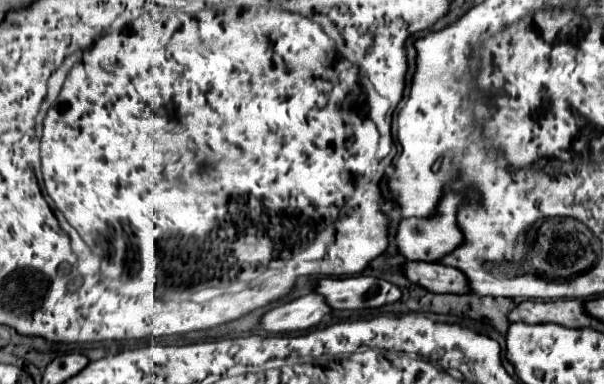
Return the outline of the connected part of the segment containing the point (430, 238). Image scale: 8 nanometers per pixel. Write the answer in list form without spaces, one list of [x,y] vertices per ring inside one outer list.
[[[445,187],[445,193],[437,205],[437,211],[433,217],[425,217],[425,219],[403,219],[397,231],[397,245],[401,249],[401,253],[409,259],[409,261],[427,261],[427,263],[437,263],[441,261],[445,255],[449,255],[451,251],[455,251],[461,243],[463,243],[463,231],[457,225],[457,211],[459,207],[465,203],[465,195],[461,193],[453,193],[449,187]]]

